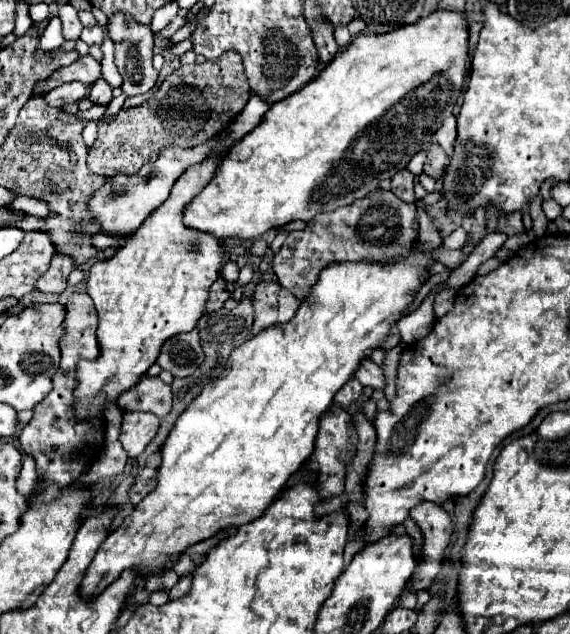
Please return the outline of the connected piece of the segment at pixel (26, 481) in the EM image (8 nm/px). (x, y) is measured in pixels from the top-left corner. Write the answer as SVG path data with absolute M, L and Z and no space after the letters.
M24 456L24 459L22 460L22 470L20 471L20 476L16 482L17 490L28 500L36 482L36 464L34 464L32 456Z

